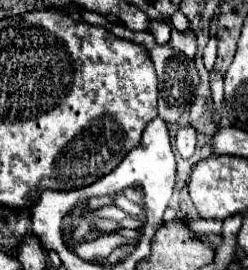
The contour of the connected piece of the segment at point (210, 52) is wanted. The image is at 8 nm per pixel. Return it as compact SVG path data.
M215 35L211 36L203 53L203 62L206 69L208 69L209 71L213 69L214 63L216 61L217 44L218 44L218 38Z

